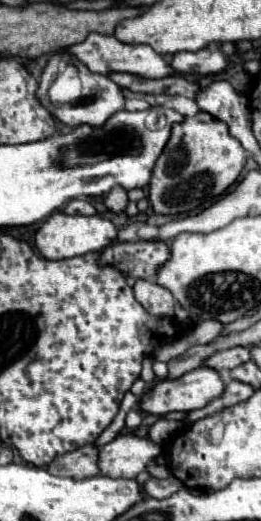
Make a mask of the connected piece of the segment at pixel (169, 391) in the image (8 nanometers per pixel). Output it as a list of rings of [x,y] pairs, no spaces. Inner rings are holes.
[[[202,366],[202,368],[196,368],[194,372],[188,372],[186,376],[178,378],[178,380],[162,380],[162,382],[154,384],[150,388],[150,392],[146,392],[140,398],[140,408],[154,416],[164,416],[168,412],[190,412],[196,408],[204,408],[206,404],[220,398],[222,394],[224,394],[224,382],[220,378],[220,372],[214,368]]]

